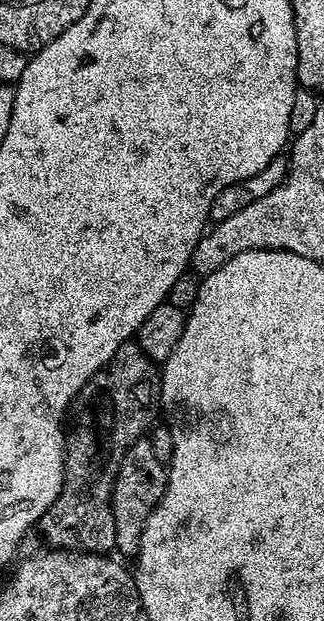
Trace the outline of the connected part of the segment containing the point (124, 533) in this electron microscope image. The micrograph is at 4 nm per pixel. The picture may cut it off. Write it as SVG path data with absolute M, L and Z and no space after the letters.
M143 441L132 442L123 460L119 462L119 469L115 472L115 488L111 492L111 508L113 509L113 525L115 526L114 550L120 556L138 556L139 538L145 529L145 521L155 511L163 490L167 488L168 468L159 460L159 455Z

